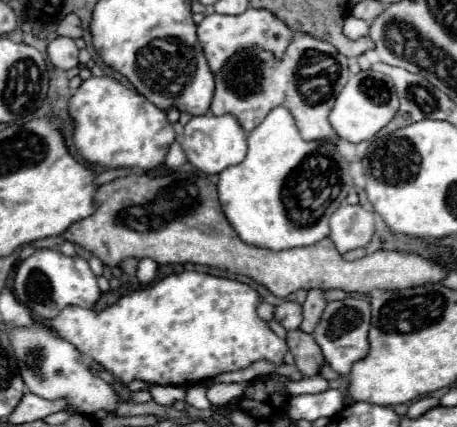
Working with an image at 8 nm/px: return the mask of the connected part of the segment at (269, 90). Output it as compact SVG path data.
M309 34L295 36L279 62L275 62L275 58L271 58L271 54L265 50L243 50L243 54L237 54L231 58L231 62L227 62L223 72L215 74L215 96L211 102L211 112L215 116L231 114L239 120L245 132L251 132L273 108L285 106L293 114L305 140L337 142L339 138L327 118L333 110L335 98L349 80L347 66L347 56L343 56L329 42L317 40Z

